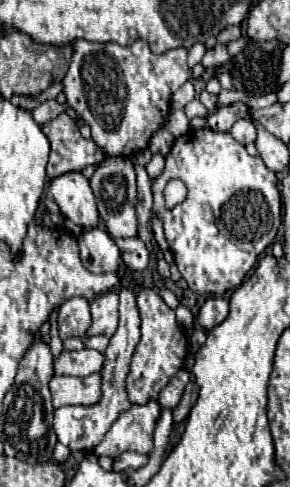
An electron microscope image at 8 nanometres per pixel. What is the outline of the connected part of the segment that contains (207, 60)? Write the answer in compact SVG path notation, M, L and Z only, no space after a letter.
M217 44L213 50L207 50L203 60L201 60L203 68L207 68L207 70L223 66L225 62L229 62L229 54L227 54L227 48L223 44Z

